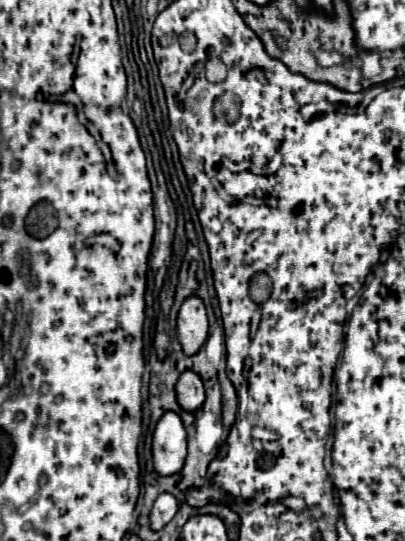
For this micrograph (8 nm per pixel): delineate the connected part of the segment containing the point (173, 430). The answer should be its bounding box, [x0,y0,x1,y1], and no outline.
[153,412,187,476]

